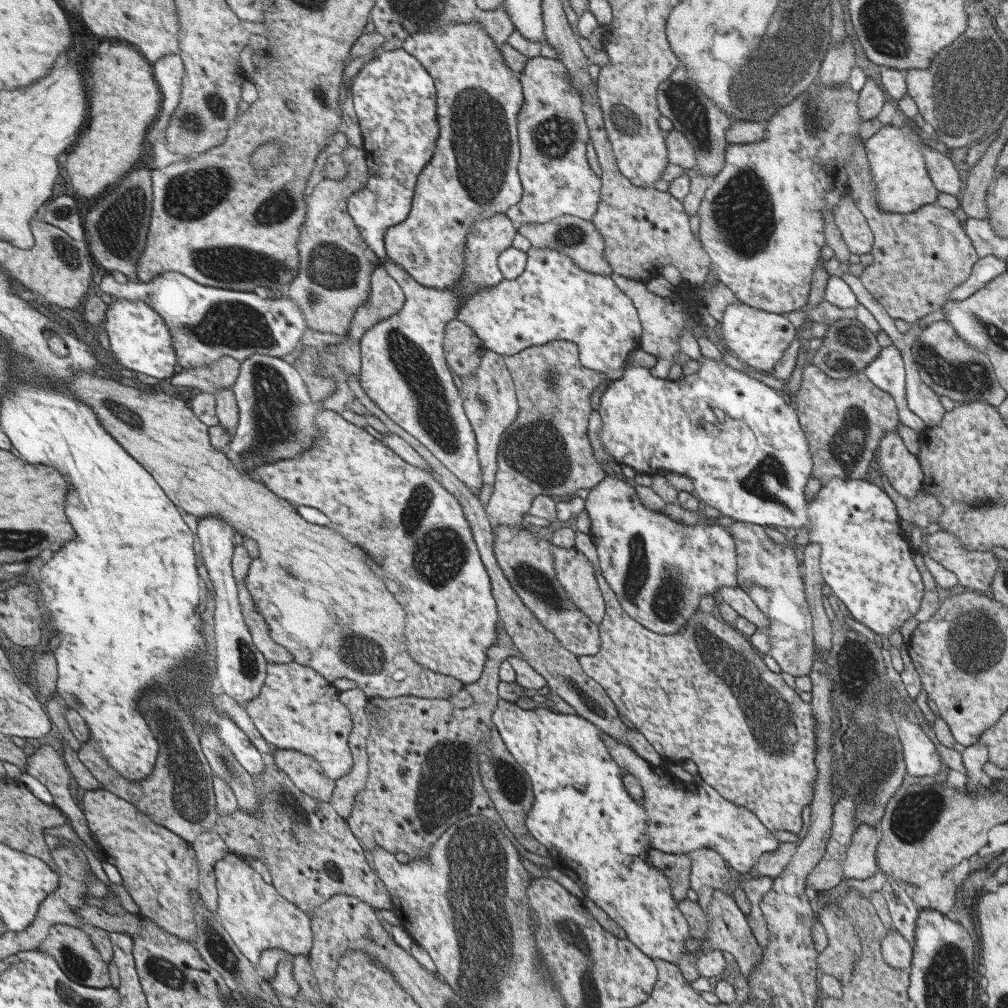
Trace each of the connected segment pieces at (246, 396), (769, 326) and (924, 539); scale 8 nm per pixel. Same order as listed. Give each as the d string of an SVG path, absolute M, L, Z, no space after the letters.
M253 355L241 364L242 369L238 381L233 386L240 408L240 421L237 432L231 437L225 453L241 472L257 477L258 474L255 474L253 470L261 464L269 464L282 458L302 456L302 452L316 444L316 440L322 436L316 416L323 405L312 399L308 384L305 384L303 376L293 364L281 358L266 355Z
M741 302L728 304L718 322L724 350L741 359L753 370L766 371L773 368L793 340L795 332L793 324L787 322L787 318L783 318L783 315L765 312Z
M945 530L936 531L929 535L924 534L916 539L921 548L920 553L927 554L931 560L935 560L949 572L953 572L960 586L971 588L972 591L989 591L989 585L991 585L995 569L997 569L997 558L991 551L967 550L953 533Z

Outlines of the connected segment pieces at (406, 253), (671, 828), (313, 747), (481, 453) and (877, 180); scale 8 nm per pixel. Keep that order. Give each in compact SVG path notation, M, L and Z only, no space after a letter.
M475 20L450 22L435 32L414 32L403 41L402 49L417 59L431 77L436 91L438 138L433 155L417 175L407 219L385 232L386 256L419 284L445 290L458 284L463 276L468 228L475 221L505 213L509 206L520 201L516 115L525 102L517 78L513 78L501 60L490 35Z
M605 733L601 739L611 758L627 774L632 774L643 789L643 808L646 809L646 837L651 848L660 852L689 854L699 849L717 852L731 868L739 873L752 870L756 860L777 848L777 840L769 829L742 805L728 801L707 783L696 779L683 782L660 765L643 760L627 744Z
M298 662L268 663L268 677L262 695L245 705L256 727L275 749L287 749L304 752L315 757L323 766L329 778L339 780L352 767L352 754L347 741L349 734L349 712L343 704L340 691L331 685L331 681L317 669Z
M486 349L483 350L481 363L479 363L477 370L471 376L471 380L464 377L461 377L460 380L459 392L463 396L464 406L468 408L465 410L465 416L469 419L471 428L475 433L481 478L483 484L492 485L497 470L496 453L499 451L499 444L502 440L501 436L504 434L504 430L516 419L516 415L518 414L519 406L518 400L516 399L515 387L510 372L503 362L503 358L499 354Z
M907 121L899 127L887 124L862 142L876 188L877 208L881 206L882 212L910 214L938 198L938 189L931 184L930 173L922 157L922 146L925 144L920 136L913 133Z

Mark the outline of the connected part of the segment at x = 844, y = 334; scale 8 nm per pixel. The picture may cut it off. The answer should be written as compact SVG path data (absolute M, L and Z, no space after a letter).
M839 319L829 326L822 338L822 345L815 350L811 364L822 369L827 376L845 379L862 371L881 349L876 333L867 330L857 319Z

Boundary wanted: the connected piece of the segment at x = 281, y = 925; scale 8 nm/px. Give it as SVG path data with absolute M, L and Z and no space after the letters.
M231 853L215 864L219 891L219 914L227 932L243 954L255 965L265 951L280 948L294 956L309 956L314 947L312 918L293 901L287 900L278 888L269 884L250 865L247 857Z

